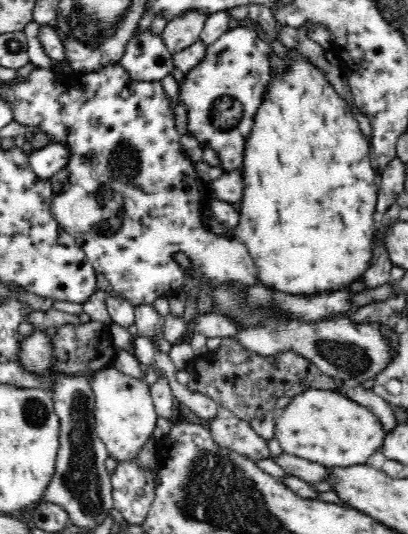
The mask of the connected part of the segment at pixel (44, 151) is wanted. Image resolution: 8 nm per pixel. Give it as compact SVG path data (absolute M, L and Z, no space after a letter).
M50 142L46 147L29 153L29 164L40 179L50 179L57 171L63 170L69 160L69 149L62 143Z

